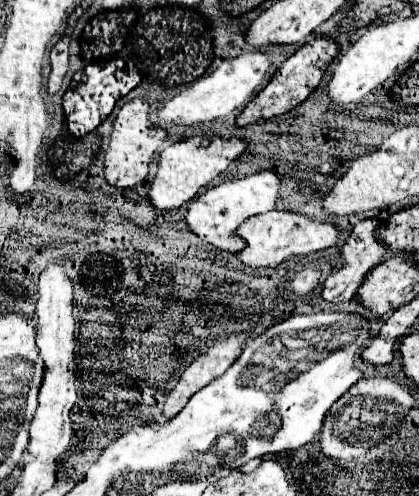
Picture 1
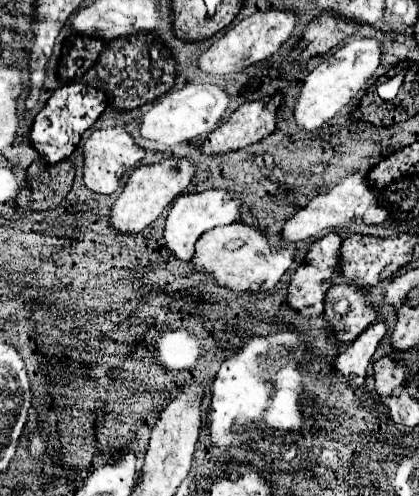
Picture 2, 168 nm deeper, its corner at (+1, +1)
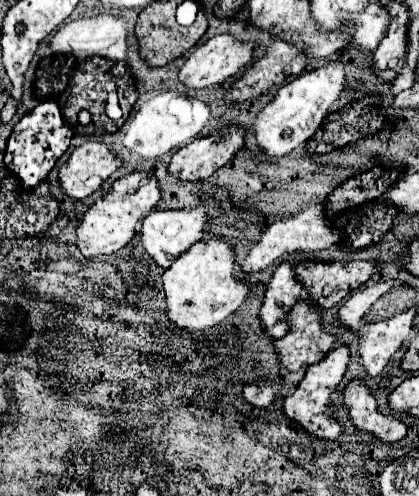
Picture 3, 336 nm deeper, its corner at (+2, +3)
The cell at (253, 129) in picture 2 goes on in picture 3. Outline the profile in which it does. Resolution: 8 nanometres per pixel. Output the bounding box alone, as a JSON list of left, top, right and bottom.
[168,126,244,182]

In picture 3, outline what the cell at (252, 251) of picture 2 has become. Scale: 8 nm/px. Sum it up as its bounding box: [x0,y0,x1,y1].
[162,236,250,332]

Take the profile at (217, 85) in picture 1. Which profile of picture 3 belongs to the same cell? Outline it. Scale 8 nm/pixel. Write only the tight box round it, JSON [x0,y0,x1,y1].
[122,92,210,160]

